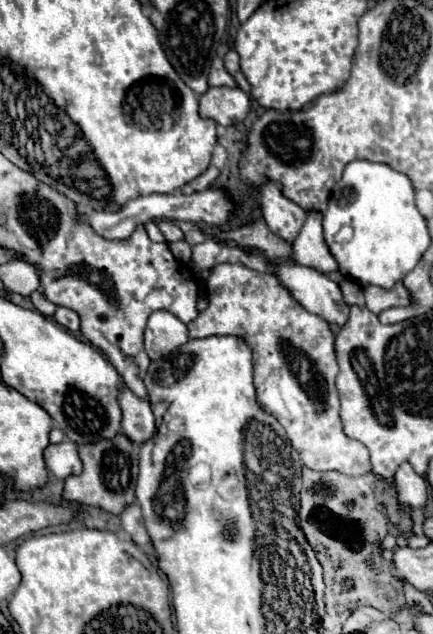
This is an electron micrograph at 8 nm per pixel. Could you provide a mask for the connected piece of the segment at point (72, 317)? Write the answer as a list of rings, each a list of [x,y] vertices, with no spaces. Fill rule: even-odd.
[[[56,307],[54,319],[56,319],[62,327],[66,327],[68,331],[78,331],[78,329],[80,329],[80,319],[78,319],[78,315],[76,315],[72,309]]]

